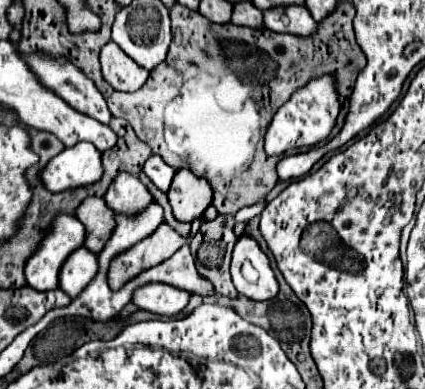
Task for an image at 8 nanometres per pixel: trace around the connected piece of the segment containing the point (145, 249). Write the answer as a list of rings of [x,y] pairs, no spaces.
[[[161,224],[147,240],[141,240],[131,250],[119,254],[109,268],[109,286],[117,292],[123,288],[127,280],[139,276],[147,268],[153,268],[167,258],[171,258],[183,244],[189,244],[190,239],[179,236],[169,224]]]

